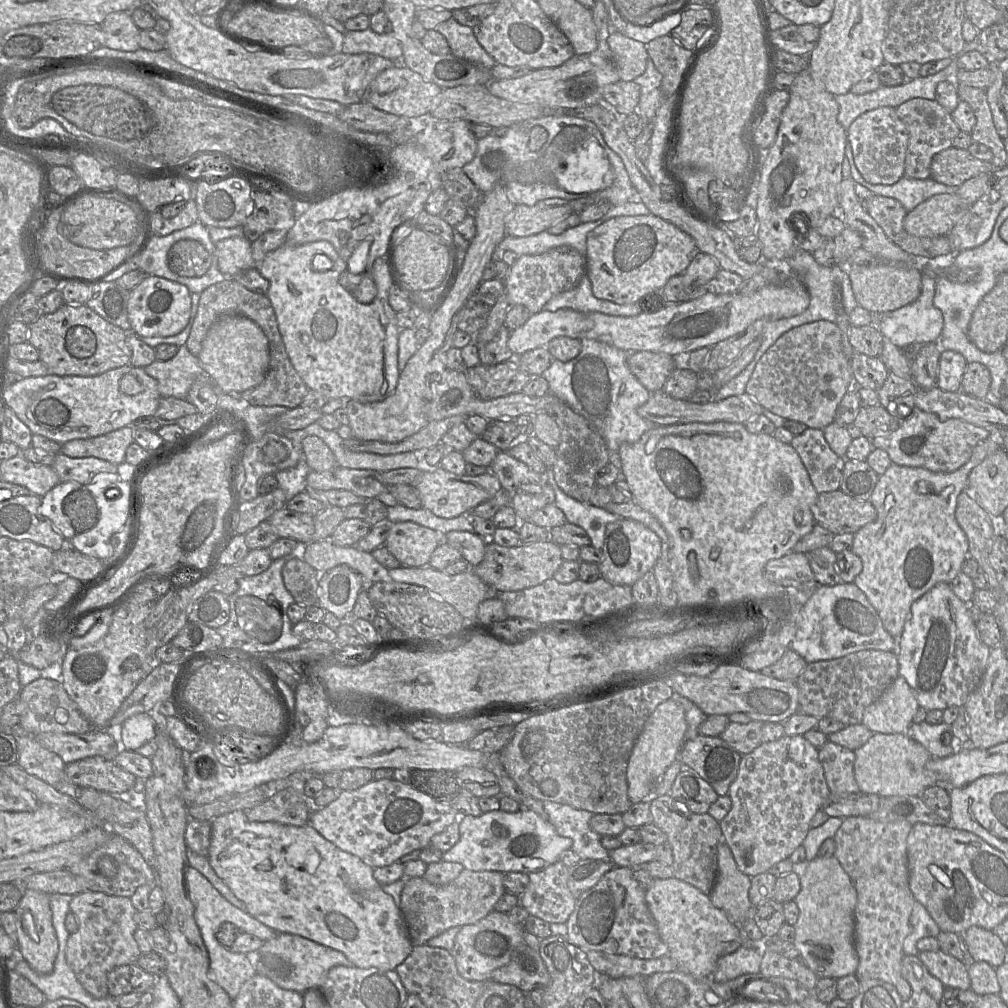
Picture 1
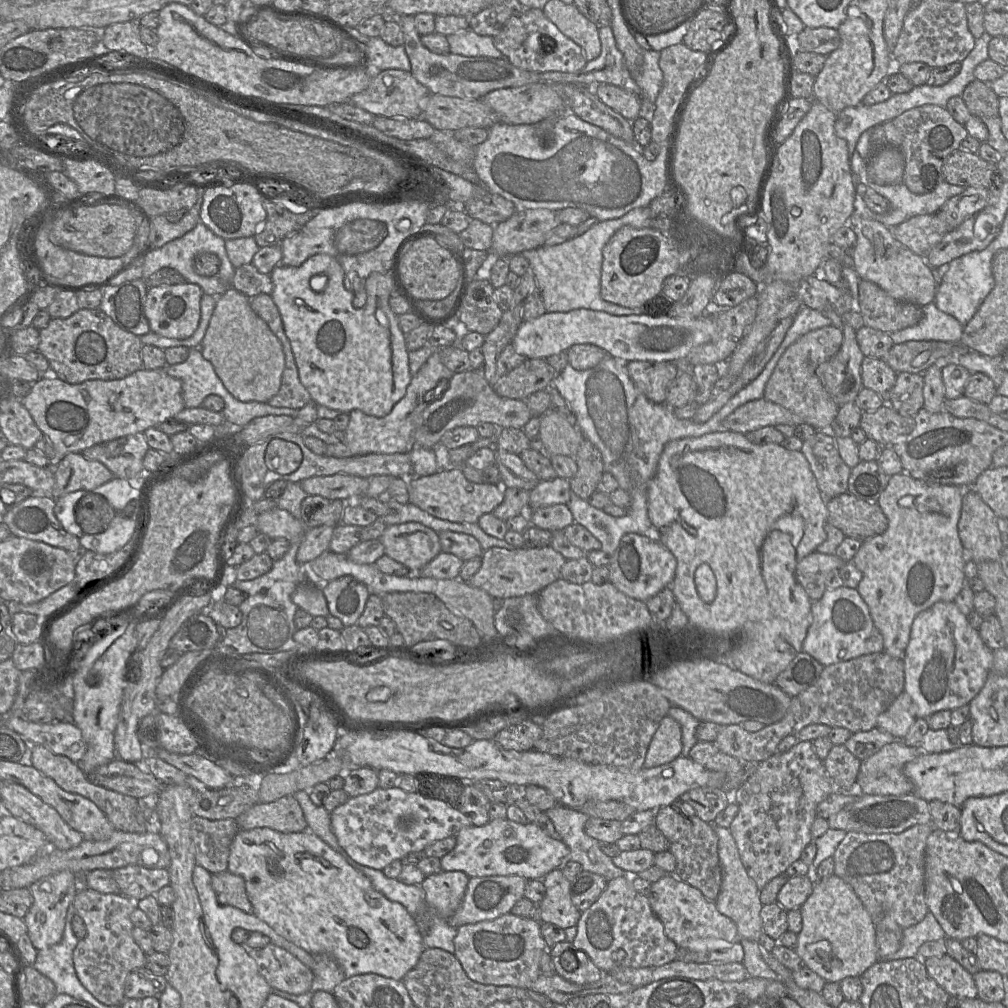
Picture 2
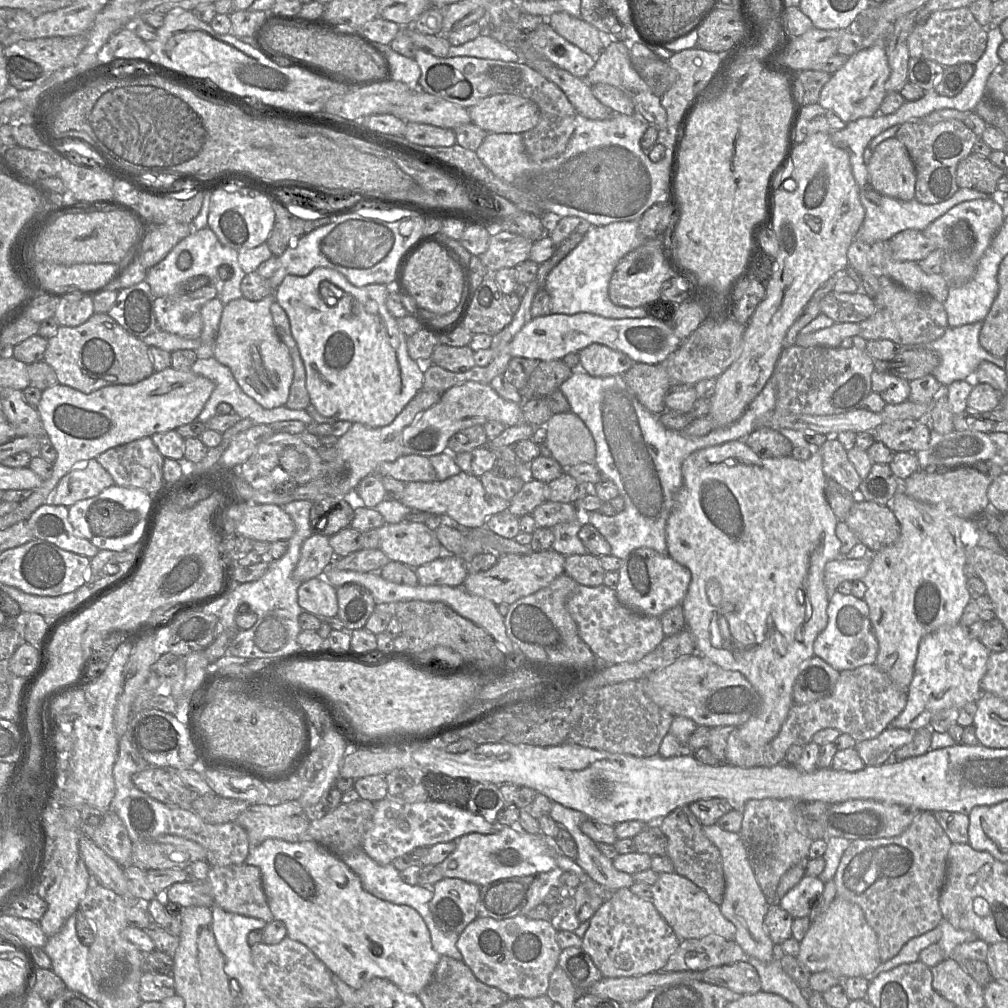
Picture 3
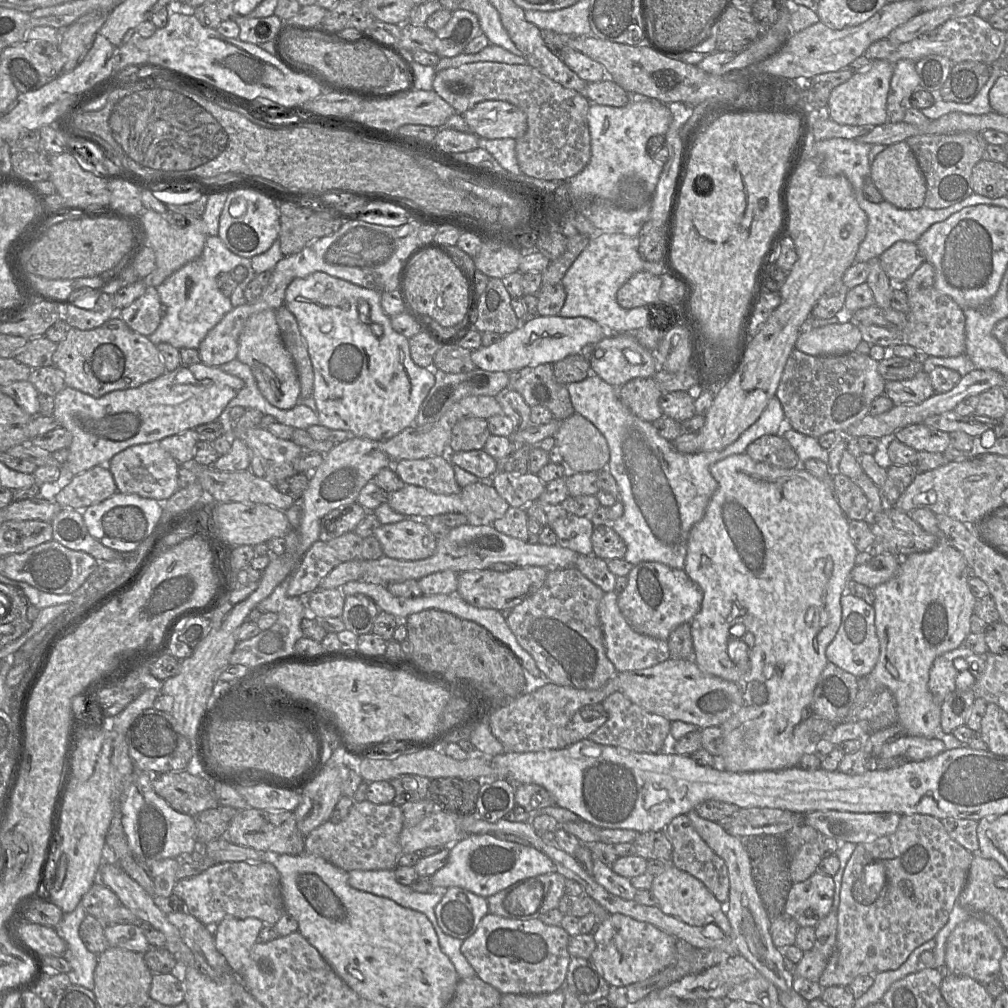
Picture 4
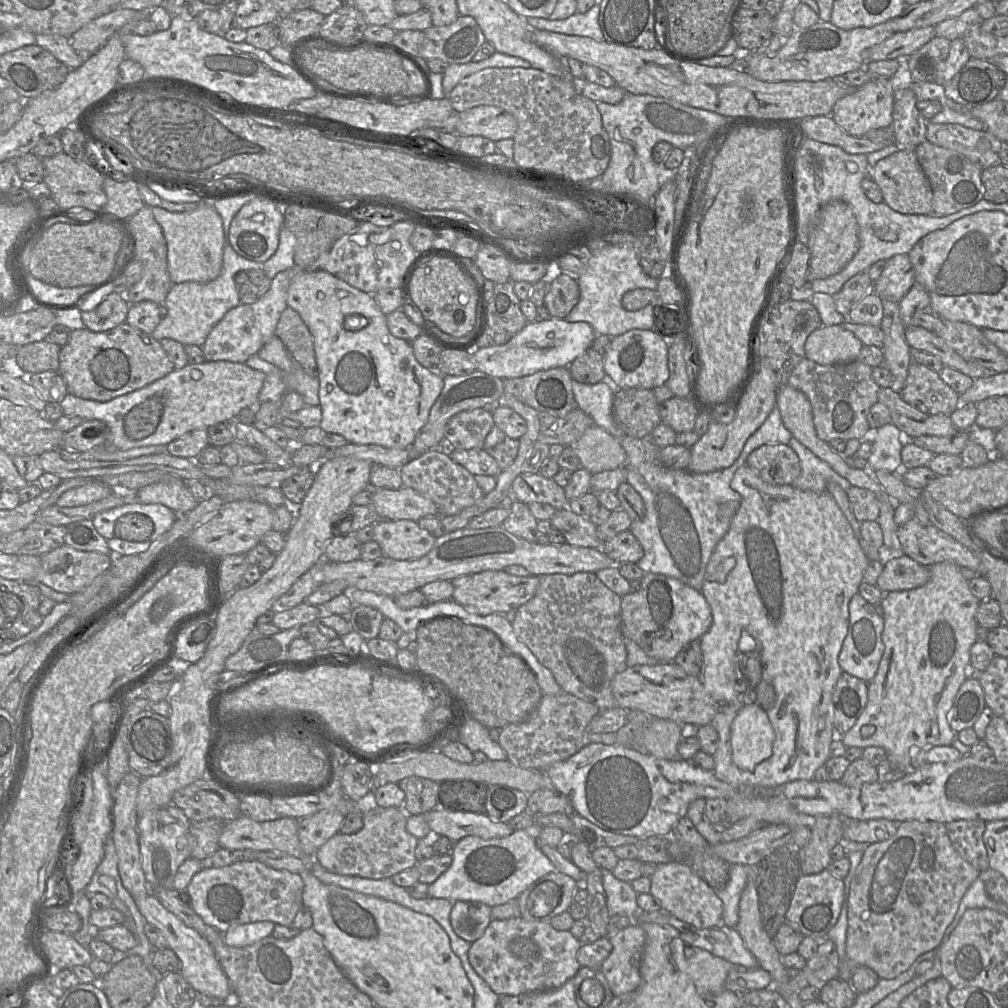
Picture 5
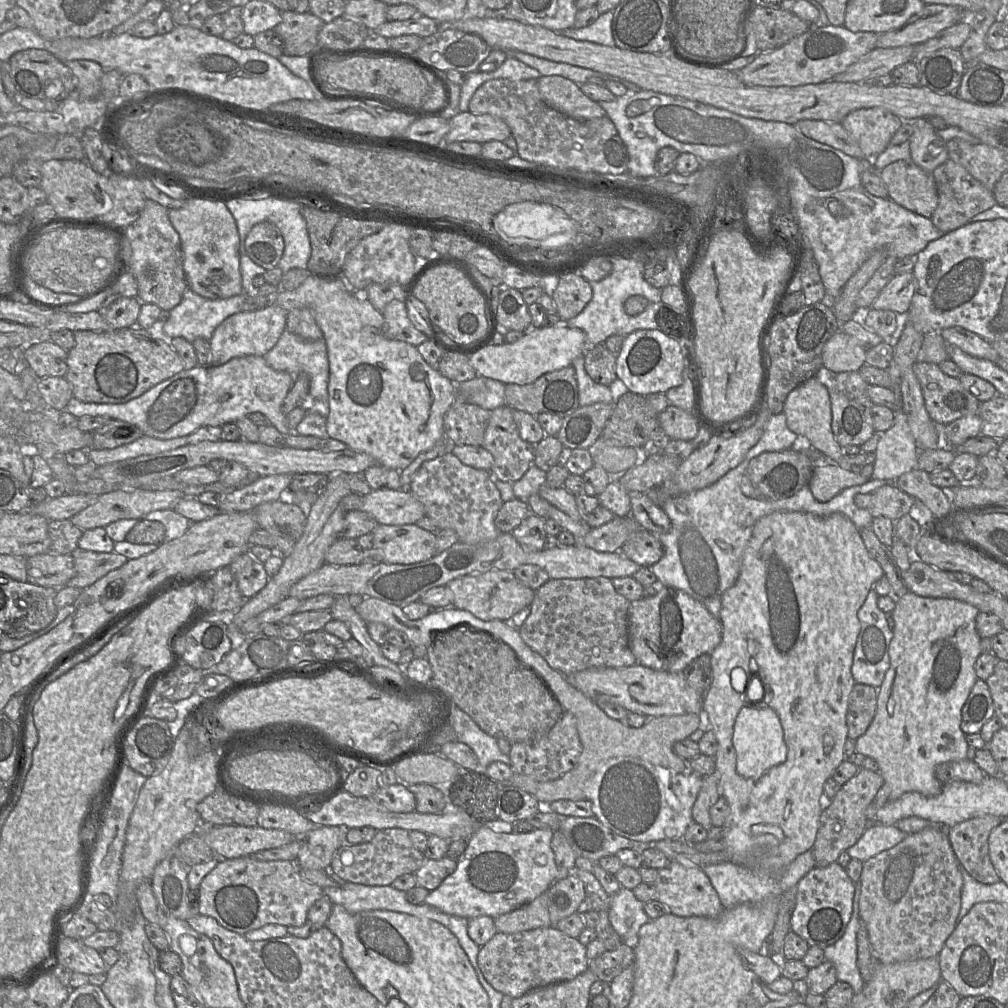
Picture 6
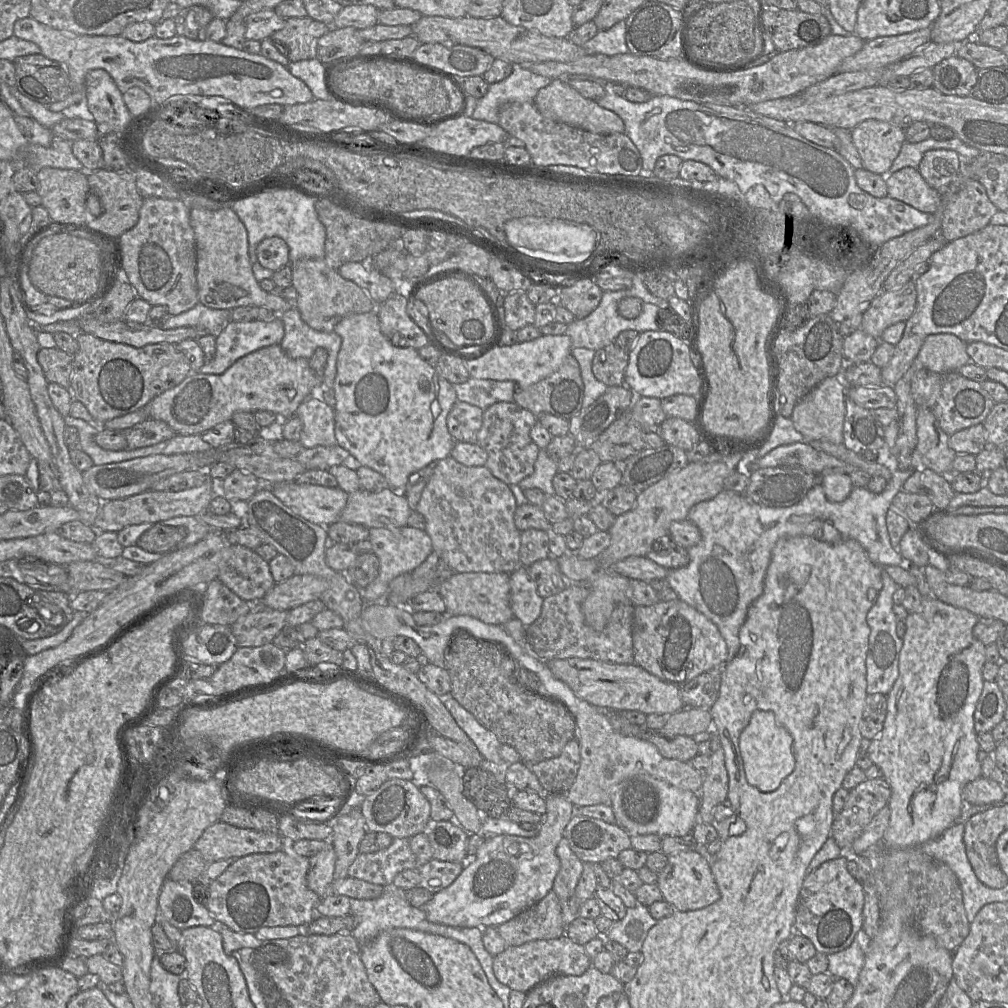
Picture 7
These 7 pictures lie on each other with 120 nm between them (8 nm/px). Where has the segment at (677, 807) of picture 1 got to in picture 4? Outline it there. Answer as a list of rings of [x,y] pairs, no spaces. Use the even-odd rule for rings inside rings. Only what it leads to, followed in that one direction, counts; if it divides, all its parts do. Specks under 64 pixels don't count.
[[[687,814],[678,815],[664,828],[672,844],[670,864],[701,881],[716,899],[726,905],[729,897],[729,876],[727,866],[700,837]]]

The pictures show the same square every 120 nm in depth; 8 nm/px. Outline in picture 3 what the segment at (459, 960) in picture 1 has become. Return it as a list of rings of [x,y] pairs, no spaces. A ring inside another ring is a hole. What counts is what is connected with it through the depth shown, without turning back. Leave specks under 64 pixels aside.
[[[517,915],[504,920],[477,917],[459,934],[457,948],[462,954],[462,961],[481,982],[500,989],[509,998],[536,998],[546,995],[550,975],[558,966],[562,949],[557,943],[557,933],[558,931],[549,920],[535,920],[526,915]],[[512,923],[517,925],[517,931],[514,934],[507,931],[508,925]]]

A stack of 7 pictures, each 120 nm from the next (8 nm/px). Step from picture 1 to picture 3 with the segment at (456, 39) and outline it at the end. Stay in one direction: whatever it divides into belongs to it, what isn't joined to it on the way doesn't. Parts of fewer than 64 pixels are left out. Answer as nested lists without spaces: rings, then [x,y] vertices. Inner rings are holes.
[[[487,34],[459,46],[451,45],[447,57],[459,56],[524,63],[513,48]]]

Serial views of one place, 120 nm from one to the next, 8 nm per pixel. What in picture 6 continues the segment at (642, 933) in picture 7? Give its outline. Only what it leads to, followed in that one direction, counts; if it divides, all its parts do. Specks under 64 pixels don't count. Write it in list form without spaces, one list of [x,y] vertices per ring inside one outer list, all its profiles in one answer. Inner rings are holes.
[[[622,887],[616,894],[610,895],[609,921],[624,944],[635,948],[638,943],[638,933],[642,925],[650,918],[644,911],[644,903],[638,900],[633,890]]]

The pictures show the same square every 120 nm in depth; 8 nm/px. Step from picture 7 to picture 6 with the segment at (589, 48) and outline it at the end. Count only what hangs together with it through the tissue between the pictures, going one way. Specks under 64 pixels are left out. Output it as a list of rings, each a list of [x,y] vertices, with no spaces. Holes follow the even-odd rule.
[[[608,11],[600,14],[596,21],[587,27],[579,29],[571,27],[553,32],[579,41],[614,47],[616,44],[612,34],[612,19],[613,11]]]

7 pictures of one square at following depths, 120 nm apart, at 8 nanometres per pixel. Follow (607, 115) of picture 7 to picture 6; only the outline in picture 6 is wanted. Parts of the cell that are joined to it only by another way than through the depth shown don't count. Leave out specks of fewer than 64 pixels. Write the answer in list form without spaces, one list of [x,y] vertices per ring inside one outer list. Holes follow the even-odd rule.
[[[541,76],[538,89],[548,106],[571,118],[589,120],[607,115],[598,102],[581,91],[578,84],[562,76]]]

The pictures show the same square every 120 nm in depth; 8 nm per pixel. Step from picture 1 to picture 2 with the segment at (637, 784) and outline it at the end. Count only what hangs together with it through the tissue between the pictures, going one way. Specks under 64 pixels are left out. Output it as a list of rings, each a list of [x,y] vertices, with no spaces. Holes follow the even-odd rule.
[[[666,715],[649,744],[643,767],[653,768],[668,764],[681,755],[681,750],[681,726],[670,715]]]

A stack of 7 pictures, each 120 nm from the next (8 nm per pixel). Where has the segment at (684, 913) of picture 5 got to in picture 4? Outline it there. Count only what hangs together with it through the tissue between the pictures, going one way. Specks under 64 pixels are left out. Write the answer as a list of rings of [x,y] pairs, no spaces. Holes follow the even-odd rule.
[[[670,865],[666,871],[655,876],[650,891],[657,898],[657,907],[663,913],[691,926],[702,927],[715,924],[725,934],[731,933],[731,925],[725,913],[726,905],[720,903],[701,881],[675,866]]]

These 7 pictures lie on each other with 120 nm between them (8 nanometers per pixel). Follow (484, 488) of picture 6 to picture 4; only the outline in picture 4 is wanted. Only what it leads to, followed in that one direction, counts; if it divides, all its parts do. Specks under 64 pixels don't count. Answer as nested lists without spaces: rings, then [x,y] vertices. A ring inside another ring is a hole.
[[[443,456],[400,460],[393,464],[393,470],[405,484],[437,494],[457,494],[462,489],[455,479],[454,465]]]

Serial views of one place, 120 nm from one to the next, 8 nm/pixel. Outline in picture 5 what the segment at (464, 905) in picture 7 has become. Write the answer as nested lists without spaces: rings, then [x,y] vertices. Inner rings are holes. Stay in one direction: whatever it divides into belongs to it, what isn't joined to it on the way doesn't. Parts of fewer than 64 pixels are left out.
[[[517,830],[502,838],[466,836],[455,843],[452,864],[429,885],[428,897],[476,901],[494,907],[515,900],[533,882],[555,871],[530,830]]]

